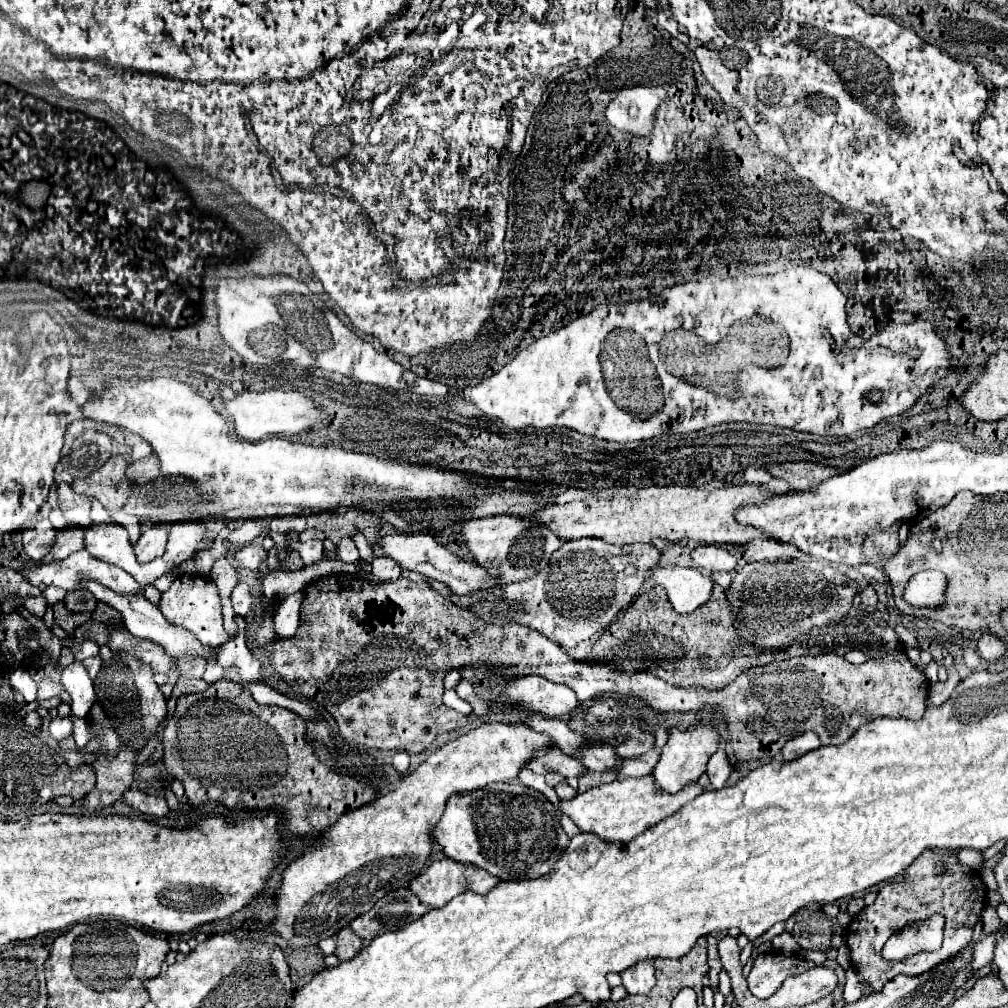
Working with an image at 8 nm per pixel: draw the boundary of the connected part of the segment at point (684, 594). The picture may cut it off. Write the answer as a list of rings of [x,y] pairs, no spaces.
[[[656,566],[652,568],[652,580],[666,590],[666,596],[676,612],[694,612],[708,602],[714,582],[698,568],[680,566]]]

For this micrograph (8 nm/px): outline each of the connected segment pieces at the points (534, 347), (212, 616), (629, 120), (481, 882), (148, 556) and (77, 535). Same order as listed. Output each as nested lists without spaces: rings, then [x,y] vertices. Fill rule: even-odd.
[[[796,266],[796,268],[784,270],[774,276],[738,276],[738,278],[708,276],[704,280],[666,288],[662,292],[662,298],[648,298],[648,300],[630,302],[630,304],[602,304],[594,308],[590,314],[580,316],[568,326],[530,344],[500,372],[486,378],[482,384],[474,388],[466,388],[464,398],[470,398],[486,416],[494,416],[502,420],[512,430],[522,430],[528,426],[538,428],[538,430],[552,428],[552,426],[564,426],[564,428],[572,428],[586,436],[596,436],[600,440],[610,440],[610,442],[620,442],[620,444],[634,442],[634,440],[648,440],[648,438],[668,434],[668,432],[674,432],[674,434],[700,432],[704,428],[722,424],[722,422],[770,424],[778,428],[810,432],[816,436],[852,436],[854,432],[876,426],[888,416],[904,414],[908,408],[912,408],[920,400],[920,396],[928,388],[932,388],[938,380],[942,380],[948,374],[952,364],[950,364],[950,352],[944,340],[936,334],[934,324],[924,322],[924,320],[914,320],[912,324],[900,324],[896,326],[896,330],[886,328],[880,334],[864,340],[848,328],[844,304],[846,304],[846,296],[838,290],[832,278],[808,266]]]
[[[186,574],[174,580],[174,584],[162,592],[162,600],[158,604],[160,612],[170,620],[174,626],[182,626],[196,634],[202,644],[224,644],[230,640],[230,634],[222,626],[222,610],[220,610],[220,594],[216,584],[206,576]]]
[[[662,86],[623,88],[606,108],[606,120],[612,126],[638,126],[638,130],[652,130],[654,110],[662,100],[666,100],[666,90]]]
[[[444,858],[444,860],[436,860],[432,862],[420,876],[416,876],[416,880],[412,880],[412,894],[418,896],[418,900],[422,904],[428,904],[430,908],[442,908],[444,904],[448,904],[454,896],[462,894],[462,892],[476,892],[476,894],[488,894],[500,880],[496,880],[492,874],[484,872],[482,868],[476,868],[472,864],[460,864],[460,862],[454,862],[450,858]]]
[[[162,526],[148,528],[140,536],[138,544],[134,546],[134,552],[136,552],[138,560],[140,562],[152,562],[154,558],[164,556],[164,552],[166,552],[166,540],[168,540],[168,532]]]
[[[70,528],[70,530],[58,532],[56,534],[56,544],[40,560],[40,564],[52,564],[52,562],[60,562],[60,560],[68,558],[72,552],[84,548],[82,540],[84,540],[84,530],[80,530],[80,528]]]

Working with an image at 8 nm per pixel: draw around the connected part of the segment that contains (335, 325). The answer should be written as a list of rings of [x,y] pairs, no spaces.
[[[268,276],[246,280],[218,280],[216,306],[220,314],[220,334],[226,344],[250,364],[280,364],[288,362],[302,368],[322,368],[350,376],[358,382],[376,384],[382,388],[408,390],[418,388],[418,378],[374,350],[372,344],[356,336],[344,326],[338,316],[318,300],[304,282],[292,276]]]

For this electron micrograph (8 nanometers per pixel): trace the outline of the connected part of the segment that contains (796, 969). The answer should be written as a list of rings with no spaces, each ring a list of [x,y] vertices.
[[[766,952],[760,954],[752,964],[752,970],[748,974],[748,988],[752,994],[774,994],[776,988],[780,986],[780,980],[802,974],[804,970],[810,968],[812,962],[796,960],[796,956]]]

